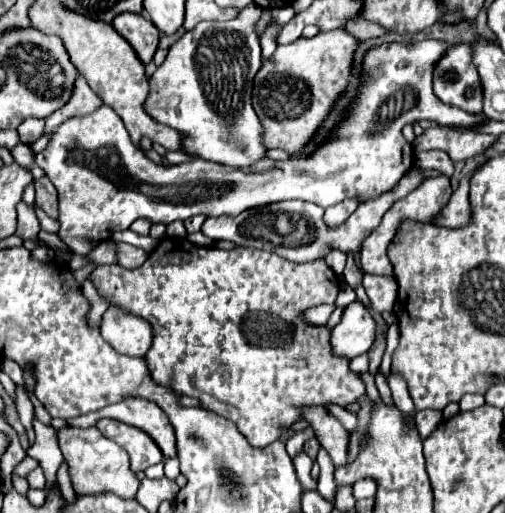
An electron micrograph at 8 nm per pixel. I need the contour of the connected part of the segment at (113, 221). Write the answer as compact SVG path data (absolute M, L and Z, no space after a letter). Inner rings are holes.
M423 40L413 46L401 42L385 42L369 48L363 56L365 70L359 76L357 94L349 104L349 112L343 120L339 120L333 126L325 142L319 144L315 152L309 156L291 156L285 162L263 158L261 172L245 172L209 160L193 160L177 166L157 166L131 142L129 132L123 126L123 120L109 106L99 106L97 110L85 116L73 116L65 120L59 128L55 128L47 148L33 156L35 164L45 170L47 178L57 188L59 236L75 254L85 256L91 252L91 246L85 244L89 238L99 242L107 240L113 232L127 230L137 218L169 224L173 220L187 220L195 214L237 216L243 210L267 206L281 200L305 200L329 208L347 198L357 198L359 202L377 198L393 190L395 184L403 178L403 174L413 166L413 148L401 134L401 128L405 124L411 124L415 120L433 120L433 116L439 116L439 124L449 128L477 128L485 122L481 114L467 114L461 108L443 104L433 94L433 62L441 58L445 46L449 44L437 40Z

